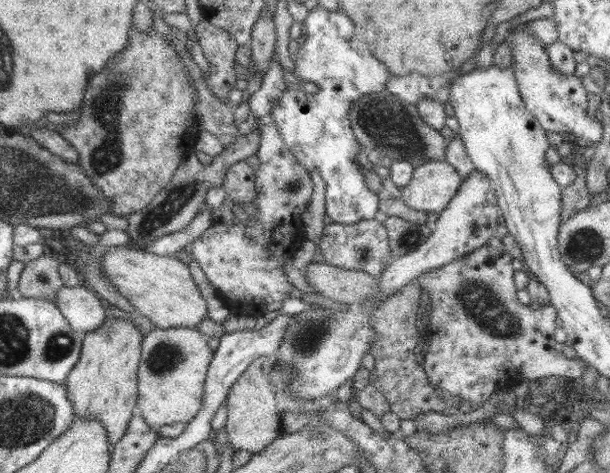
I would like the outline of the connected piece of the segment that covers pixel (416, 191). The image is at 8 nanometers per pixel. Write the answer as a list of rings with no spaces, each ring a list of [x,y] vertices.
[[[446,160],[428,161],[413,168],[410,185],[402,188],[402,201],[416,211],[442,213],[456,197],[463,179]]]

